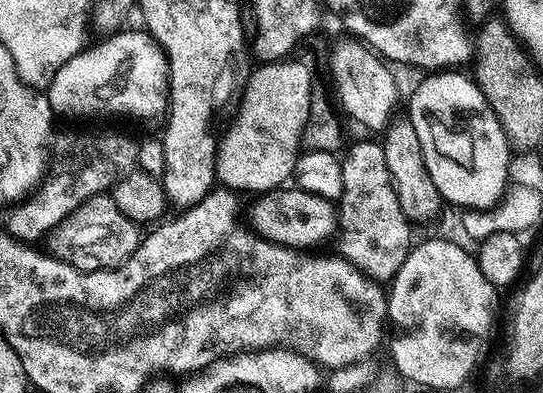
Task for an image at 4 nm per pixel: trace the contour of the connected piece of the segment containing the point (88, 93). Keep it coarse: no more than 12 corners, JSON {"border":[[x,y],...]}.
{"border":[[121,30],[56,71],[60,116],[163,117],[168,56]]}

